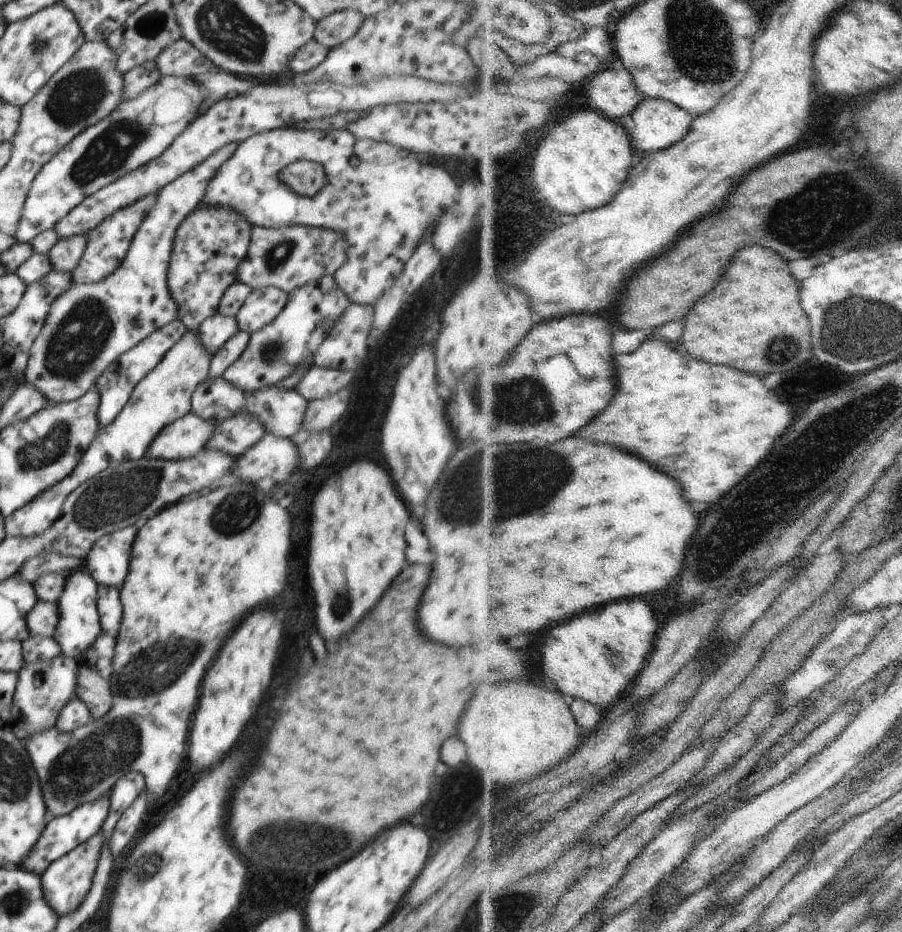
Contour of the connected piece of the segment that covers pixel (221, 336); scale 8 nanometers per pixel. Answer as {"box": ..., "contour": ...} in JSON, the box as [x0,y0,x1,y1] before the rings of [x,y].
{"box":[197,313,239,356],"contour":[[[215,313],[206,318],[197,330],[202,346],[206,348],[207,354],[213,356],[224,342],[230,340],[239,331],[239,328],[234,316],[222,316]]]}

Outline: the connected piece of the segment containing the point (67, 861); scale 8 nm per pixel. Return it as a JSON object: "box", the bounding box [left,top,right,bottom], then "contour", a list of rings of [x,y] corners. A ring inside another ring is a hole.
{"box":[41,833,105,915],"contour":[[[102,833],[92,836],[83,844],[76,846],[68,855],[62,856],[59,860],[52,862],[46,871],[41,874],[42,887],[45,893],[45,900],[49,902],[52,909],[58,914],[66,915],[70,910],[76,910],[82,900],[86,898],[86,894],[90,891],[94,872],[98,867],[98,860],[100,860],[105,837]]]}

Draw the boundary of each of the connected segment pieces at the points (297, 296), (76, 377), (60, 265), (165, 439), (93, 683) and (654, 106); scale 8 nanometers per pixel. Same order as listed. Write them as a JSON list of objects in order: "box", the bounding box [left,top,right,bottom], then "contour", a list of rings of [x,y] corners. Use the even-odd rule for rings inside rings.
[{"box":[224,276,351,392],"contour":[[[332,276],[318,278],[288,293],[282,312],[270,324],[251,333],[246,350],[226,369],[224,380],[244,392],[254,392],[258,388],[273,387],[284,382],[300,366],[310,368],[316,350],[338,319],[342,318],[340,314],[344,315],[348,302],[351,303],[346,294],[342,290],[338,292]]]},{"box":[24,142,238,404],"contour":[[[228,142],[226,146],[222,146],[220,150],[203,160],[196,168],[181,174],[158,191],[156,204],[152,206],[146,220],[138,228],[129,251],[126,253],[126,258],[116,271],[106,276],[104,280],[96,282],[96,284],[72,282],[72,286],[52,302],[50,312],[48,312],[44,324],[42,324],[42,330],[38,332],[36,340],[30,347],[26,376],[24,376],[26,383],[29,383],[32,388],[36,388],[42,396],[46,396],[46,400],[50,400],[51,404],[72,402],[72,400],[80,398],[88,390],[95,387],[98,376],[118,356],[136,346],[156,329],[177,320],[178,304],[170,296],[167,282],[173,238],[182,221],[197,208],[202,202],[202,198],[206,196],[208,182],[232,158],[232,154],[236,152],[238,145],[238,142]]]},{"box":[48,232,88,272],"contour":[[[88,232],[59,240],[48,252],[52,272],[72,272],[77,262],[84,256],[84,250],[88,244],[86,240],[88,240]]]},{"box":[148,412,217,460],"contour":[[[188,412],[177,418],[170,426],[158,434],[158,440],[148,450],[148,458],[162,458],[162,460],[180,460],[196,456],[204,450],[206,442],[210,440],[217,424]]]},{"box":[76,664,113,720],"contour":[[[80,664],[76,687],[77,696],[85,703],[92,720],[100,720],[110,711],[113,704],[111,677],[102,675],[97,669]]]},{"box":[630,99,696,152],"contour":[[[647,99],[631,118],[636,127],[630,136],[635,147],[644,152],[668,150],[682,142],[696,120],[678,104],[661,99]]]}]

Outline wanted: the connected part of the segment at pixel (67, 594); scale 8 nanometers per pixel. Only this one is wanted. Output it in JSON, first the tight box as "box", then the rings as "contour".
{"box":[53,567,102,662],"contour":[[[79,567],[66,576],[64,590],[60,598],[56,600],[58,606],[60,621],[53,638],[58,642],[61,649],[61,655],[78,662],[85,661],[81,658],[96,642],[102,632],[100,616],[98,613],[98,584],[90,576],[85,567]]]}

